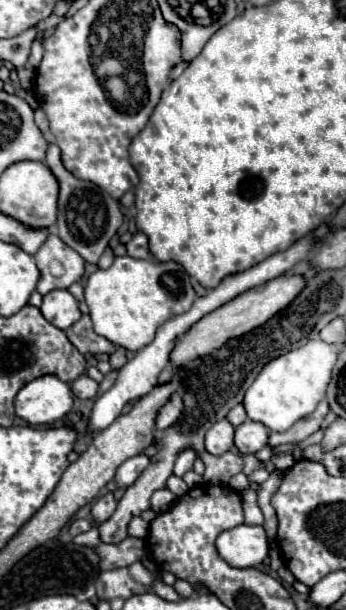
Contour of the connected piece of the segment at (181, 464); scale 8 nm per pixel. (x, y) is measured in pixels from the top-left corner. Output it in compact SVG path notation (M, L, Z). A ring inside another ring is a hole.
M191 448L183 450L183 452L179 454L179 458L177 458L177 462L175 462L175 470L173 470L173 472L175 472L177 476L183 476L187 470L193 468L195 458L197 458L197 452L195 452L195 450L191 450Z

